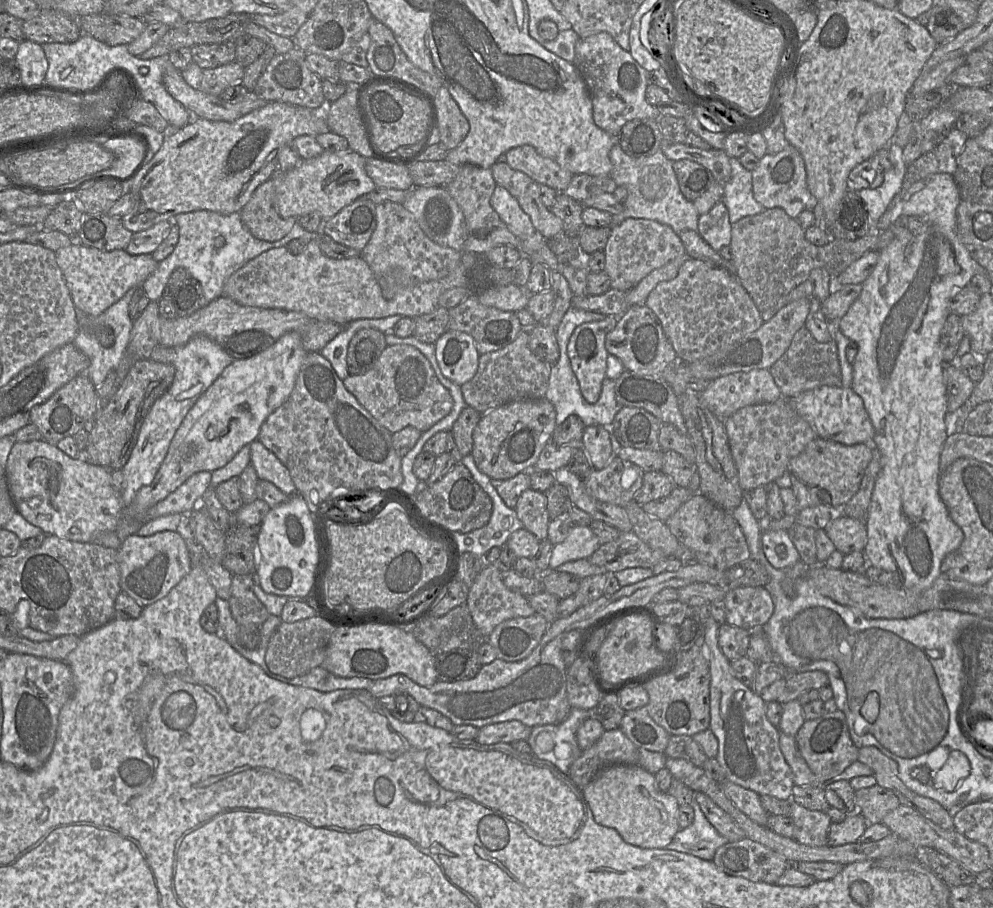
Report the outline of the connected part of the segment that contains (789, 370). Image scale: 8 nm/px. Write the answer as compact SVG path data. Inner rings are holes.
M805 326L794 334L787 350L769 371L783 398L792 398L821 386L841 386L841 370L835 341L832 339L827 343L817 342Z

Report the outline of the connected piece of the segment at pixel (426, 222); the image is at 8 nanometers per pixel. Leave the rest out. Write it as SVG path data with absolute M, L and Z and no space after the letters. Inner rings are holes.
M413 187L410 189L410 193L402 205L413 214L415 220L428 238L443 247L464 252L464 214L445 187Z

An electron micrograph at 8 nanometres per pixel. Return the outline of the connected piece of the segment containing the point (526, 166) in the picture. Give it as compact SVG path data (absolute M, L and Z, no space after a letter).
M531 145L512 148L505 156L506 163L512 169L525 173L539 184L549 186L558 193L563 193L575 175L554 160L539 154Z

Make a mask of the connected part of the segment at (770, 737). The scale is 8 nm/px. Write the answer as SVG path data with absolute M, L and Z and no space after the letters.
M709 609L703 611L703 635L707 645L707 657L710 663L710 729L719 742L716 759L726 773L729 781L744 788L753 790L759 795L769 795L780 800L792 800L794 784L793 773L786 762L779 746L780 730L772 725L765 714L764 700L754 693L748 686L738 680L732 673L731 661L722 652L718 643L720 624L709 614Z

